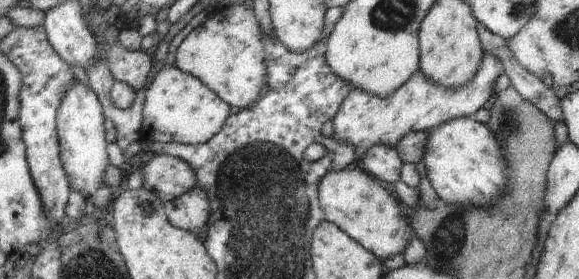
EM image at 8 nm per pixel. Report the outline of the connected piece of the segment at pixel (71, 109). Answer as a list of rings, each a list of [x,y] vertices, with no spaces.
[[[89,83],[73,84],[67,91],[63,102],[60,103],[57,115],[58,132],[60,139],[60,155],[68,173],[70,187],[90,199],[99,189],[105,177],[105,169],[109,165],[107,157],[107,118],[104,115],[104,105],[100,97],[90,87]]]

